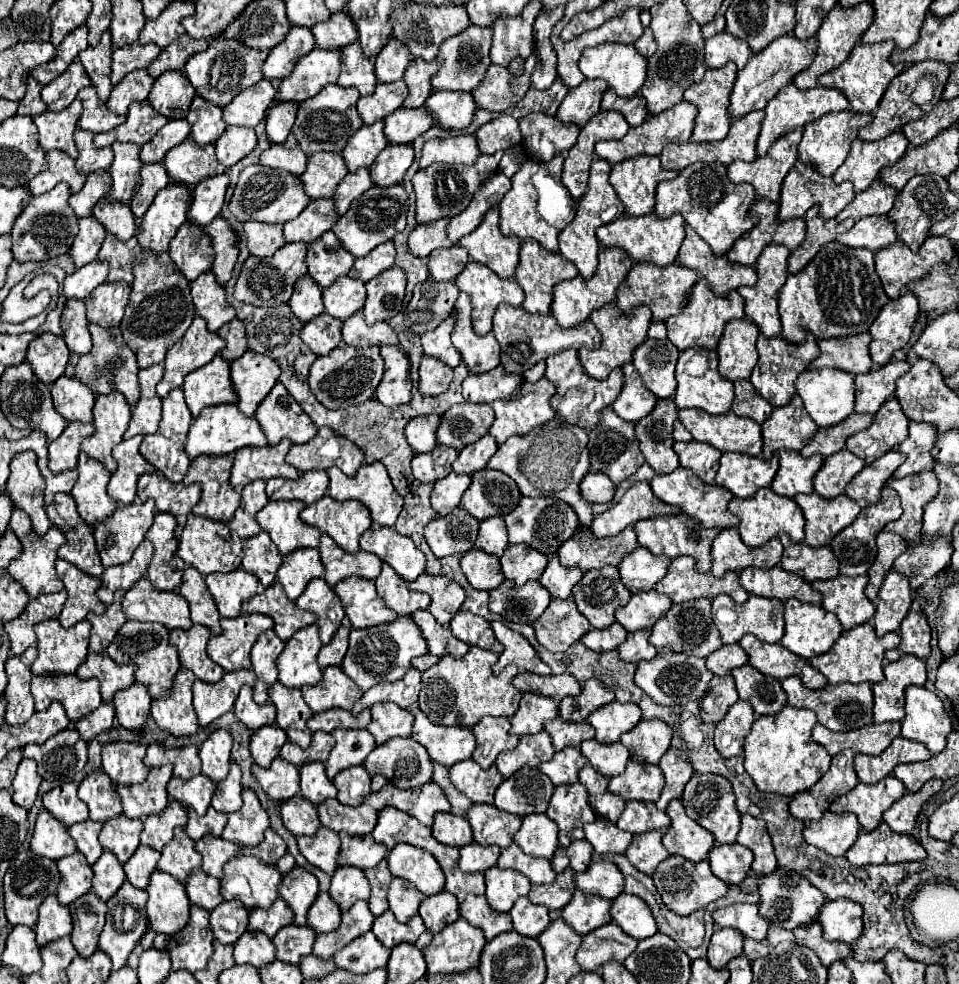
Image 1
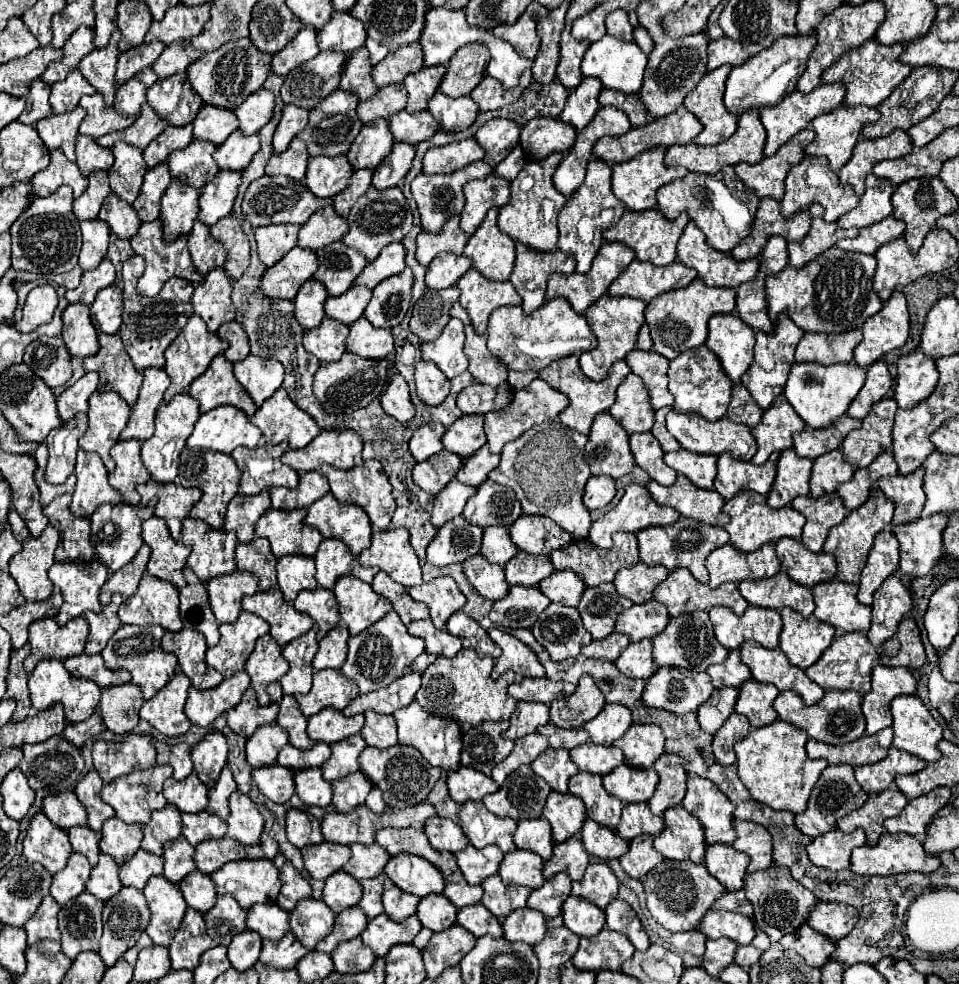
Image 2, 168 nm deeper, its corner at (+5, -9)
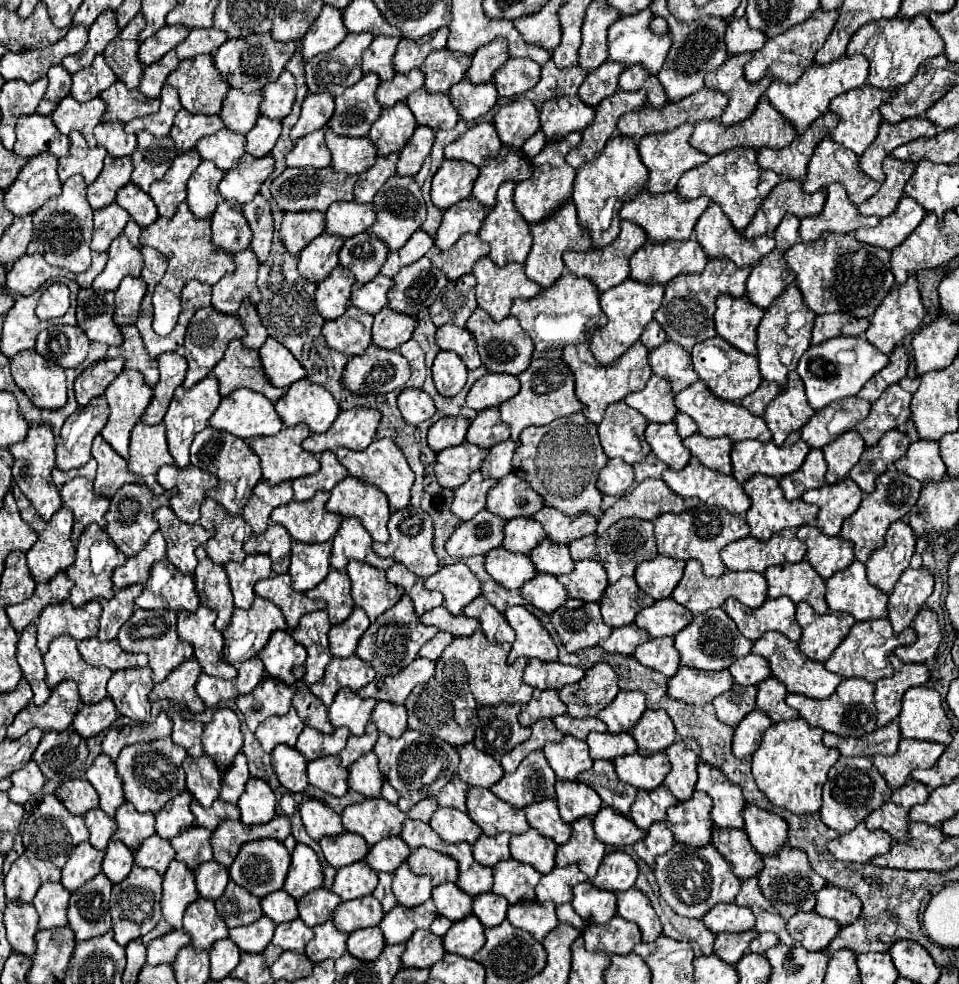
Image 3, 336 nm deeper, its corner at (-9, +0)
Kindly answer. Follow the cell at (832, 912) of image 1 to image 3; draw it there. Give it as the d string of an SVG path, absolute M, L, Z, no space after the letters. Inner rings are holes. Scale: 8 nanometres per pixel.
M825 885L825 889L821 889L817 893L815 911L819 915L823 915L825 919L837 921L839 927L845 927L845 925L851 925L859 919L861 901L851 891Z

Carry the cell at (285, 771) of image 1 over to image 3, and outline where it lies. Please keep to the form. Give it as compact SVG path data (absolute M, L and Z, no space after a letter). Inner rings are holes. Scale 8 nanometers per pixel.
M279 745L271 753L271 761L273 761L273 769L277 773L277 779L283 787L287 787L289 791L307 787L307 773L305 773L307 759L297 749Z

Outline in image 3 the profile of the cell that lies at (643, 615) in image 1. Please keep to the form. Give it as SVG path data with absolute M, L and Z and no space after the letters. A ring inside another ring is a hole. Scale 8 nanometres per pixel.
M673 597L659 599L651 607L639 611L635 623L643 627L653 639L655 637L675 637L693 621L693 613L679 605Z

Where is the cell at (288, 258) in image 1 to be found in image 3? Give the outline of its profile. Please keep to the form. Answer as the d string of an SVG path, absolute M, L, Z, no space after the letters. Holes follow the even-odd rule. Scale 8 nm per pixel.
M321 233L299 253L299 273L319 283L339 265L339 249L343 247L343 237Z

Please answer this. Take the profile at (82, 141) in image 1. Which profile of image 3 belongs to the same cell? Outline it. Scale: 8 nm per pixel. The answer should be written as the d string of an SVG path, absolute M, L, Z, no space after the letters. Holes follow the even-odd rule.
M107 121L95 127L97 145L105 147L113 157L127 157L137 149L137 135L125 133L121 121Z

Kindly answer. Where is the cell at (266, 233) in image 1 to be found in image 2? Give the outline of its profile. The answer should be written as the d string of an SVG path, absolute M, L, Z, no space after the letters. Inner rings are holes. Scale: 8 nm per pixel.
M271 224L263 228L255 228L257 240L257 254L265 266L273 266L279 262L291 248L297 244L297 230L295 224Z

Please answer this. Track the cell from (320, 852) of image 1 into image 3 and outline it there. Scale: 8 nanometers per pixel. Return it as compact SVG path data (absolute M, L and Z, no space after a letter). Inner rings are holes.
M345 831L337 837L323 837L319 841L319 845L323 849L327 863L337 869L357 863L359 859L365 859L365 855L369 851L367 841L363 841L363 837L349 833L349 831Z

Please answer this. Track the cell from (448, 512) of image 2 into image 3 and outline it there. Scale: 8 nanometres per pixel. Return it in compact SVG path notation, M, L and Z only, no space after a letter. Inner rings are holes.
M481 471L471 473L469 481L455 489L455 499L451 503L451 511L461 519L467 521L475 517L487 503L487 493L497 485L495 479L485 479Z

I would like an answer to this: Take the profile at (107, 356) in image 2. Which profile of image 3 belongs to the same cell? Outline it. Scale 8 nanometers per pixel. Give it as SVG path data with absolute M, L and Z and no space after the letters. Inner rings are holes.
M135 325L121 327L123 333L123 345L119 347L109 347L109 357L125 357L125 367L127 369L137 369L145 375L147 385L155 385L159 381L159 365L157 359L147 357L147 351L143 349L143 341L139 337L139 331Z

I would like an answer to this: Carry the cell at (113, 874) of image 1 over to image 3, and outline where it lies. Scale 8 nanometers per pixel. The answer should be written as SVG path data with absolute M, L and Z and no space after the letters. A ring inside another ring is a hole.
M109 841L105 851L103 873L109 877L111 883L123 881L133 867L133 853L121 841Z

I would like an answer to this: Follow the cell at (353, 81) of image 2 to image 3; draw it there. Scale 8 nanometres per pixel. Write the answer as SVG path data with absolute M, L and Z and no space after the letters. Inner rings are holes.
M375 37L373 43L367 47L367 51L363 53L363 73L373 71L379 75L381 81L387 81L395 75L393 69L393 55L397 51L399 45L399 37Z

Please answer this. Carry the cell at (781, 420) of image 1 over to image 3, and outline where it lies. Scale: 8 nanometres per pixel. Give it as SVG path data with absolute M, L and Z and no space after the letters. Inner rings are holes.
M789 373L787 387L779 393L779 397L775 397L775 401L771 401L771 405L767 405L763 419L773 433L775 445L783 445L787 435L799 431L813 413L815 411L805 397L801 377L797 373Z

